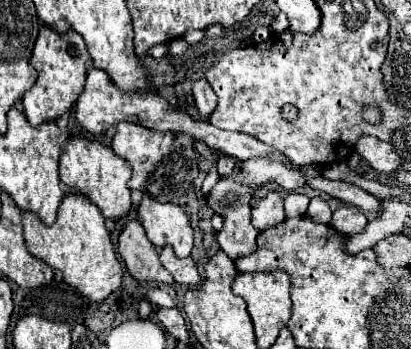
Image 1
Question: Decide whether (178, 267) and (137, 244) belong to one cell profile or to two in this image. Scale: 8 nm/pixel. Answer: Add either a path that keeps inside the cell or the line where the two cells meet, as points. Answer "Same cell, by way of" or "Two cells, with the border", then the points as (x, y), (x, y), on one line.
Two cells, with the border (159, 250), (159, 258), (161, 264), (163, 264), (163, 266), (168, 270), (168, 273), (171, 273), (171, 276), (174, 278), (174, 282)

